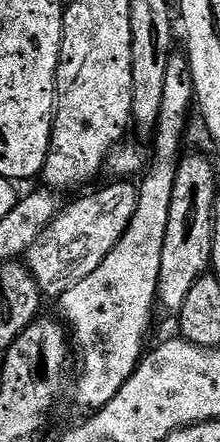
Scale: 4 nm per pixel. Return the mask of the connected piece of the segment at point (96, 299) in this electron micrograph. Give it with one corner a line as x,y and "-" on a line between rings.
172,54
169,69
165,72
161,113
153,132
155,156
152,159
150,156
149,166
138,180
139,200
137,209
133,209
133,221
129,221
121,241
109,249
109,257
105,257
97,269
93,269
85,281
77,281
77,285
58,296
59,311
63,314
61,319
69,328
77,363
79,359
75,399
83,407
98,409
109,405
109,401
113,401
113,397
117,397
119,390
127,384
145,354
143,342
151,327
151,310
157,307
161,253
165,250
169,205
173,205
173,181
185,151
183,134
187,131
187,118
191,111
193,115
195,106
195,86
187,56

